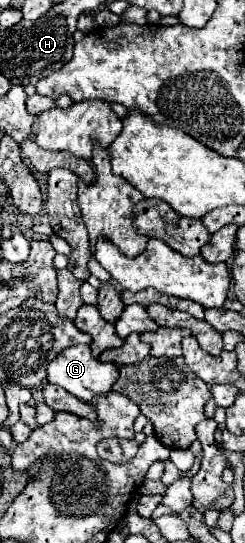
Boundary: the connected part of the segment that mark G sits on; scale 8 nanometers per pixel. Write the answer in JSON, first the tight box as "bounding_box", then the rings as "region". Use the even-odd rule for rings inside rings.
{"bounding_box":[47,345,117,401],"region":[[[73,345],[63,349],[47,367],[47,381],[53,385],[63,387],[71,395],[75,395],[81,401],[91,401],[95,395],[103,395],[111,391],[111,385],[117,381],[117,365],[115,363],[101,363],[91,355],[89,345]]]}

